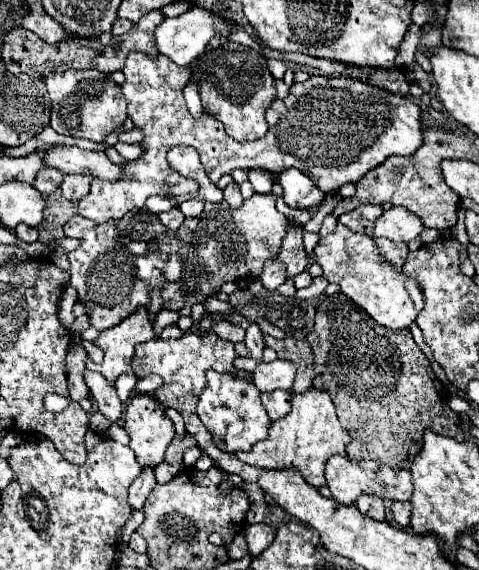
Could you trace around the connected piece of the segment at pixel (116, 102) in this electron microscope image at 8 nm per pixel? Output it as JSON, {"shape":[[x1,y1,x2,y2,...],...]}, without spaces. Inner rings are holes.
{"shape":[[66,70,52,72,44,78,44,84,52,102,50,126,58,134,86,138,92,142,102,142,110,132,114,132,126,120,126,100,120,86,108,76,96,70],[72,96,84,96,74,100]]}

